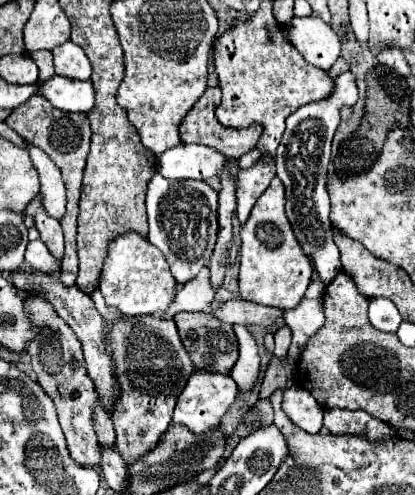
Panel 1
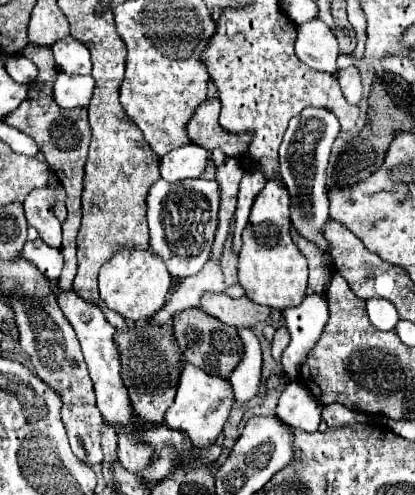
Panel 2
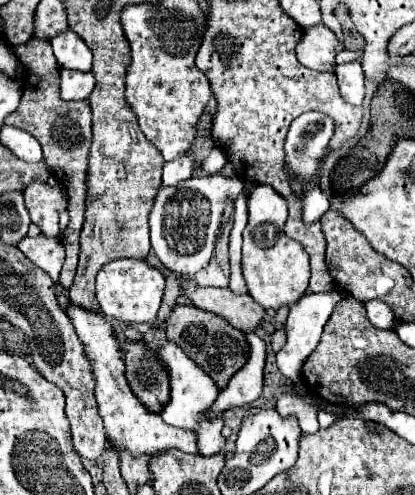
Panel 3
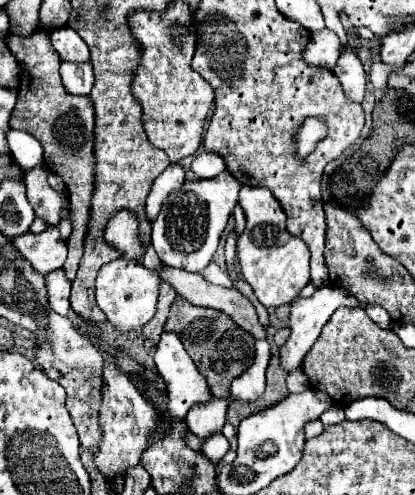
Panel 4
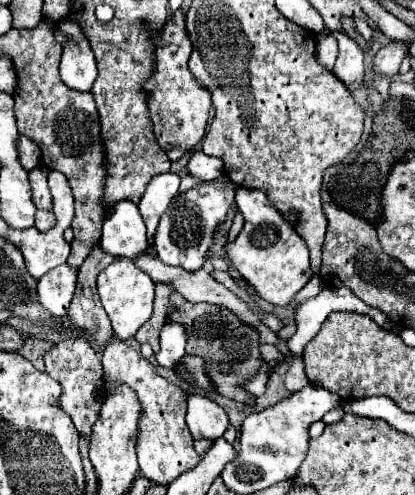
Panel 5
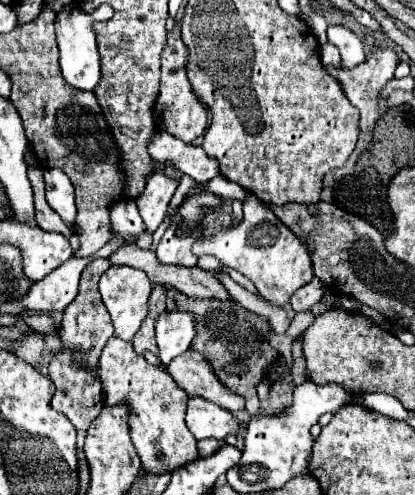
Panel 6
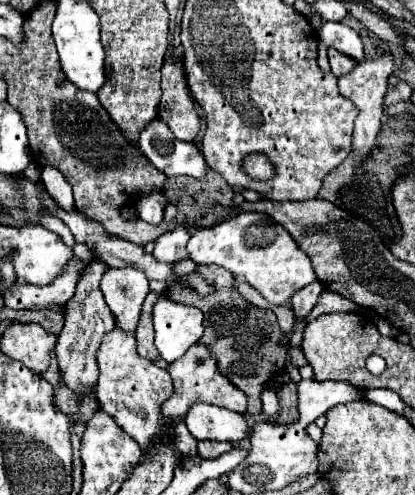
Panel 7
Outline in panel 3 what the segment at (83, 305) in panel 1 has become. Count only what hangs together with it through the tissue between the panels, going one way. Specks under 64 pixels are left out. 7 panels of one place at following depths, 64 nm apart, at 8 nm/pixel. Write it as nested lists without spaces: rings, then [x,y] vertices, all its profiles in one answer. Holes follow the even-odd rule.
[[[68,302],[66,314],[70,322],[76,328],[76,334],[80,342],[84,344],[84,352],[88,356],[88,362],[92,364],[94,380],[96,380],[96,400],[98,400],[98,410],[104,420],[104,428],[108,438],[118,446],[118,448],[128,448],[132,454],[160,454],[166,450],[180,450],[186,454],[198,454],[196,448],[196,436],[190,430],[174,428],[164,424],[164,420],[146,410],[140,400],[132,394],[128,388],[126,376],[124,376],[124,360],[122,352],[118,346],[118,340],[114,336],[114,330],[106,316],[102,312],[88,312],[86,308],[80,308],[72,302]]]

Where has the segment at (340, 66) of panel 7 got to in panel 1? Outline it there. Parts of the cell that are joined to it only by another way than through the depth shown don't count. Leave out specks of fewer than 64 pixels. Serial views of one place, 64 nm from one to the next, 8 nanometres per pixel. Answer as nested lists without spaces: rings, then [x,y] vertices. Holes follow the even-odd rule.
[[[292,18],[282,26],[286,40],[316,68],[328,70],[340,56],[340,38],[336,32],[320,18]]]

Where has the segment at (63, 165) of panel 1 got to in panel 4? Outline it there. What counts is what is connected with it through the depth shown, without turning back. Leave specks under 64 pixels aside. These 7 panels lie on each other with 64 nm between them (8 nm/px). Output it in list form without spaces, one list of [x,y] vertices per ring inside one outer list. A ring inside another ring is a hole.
[[[36,30],[32,36],[12,36],[6,40],[10,52],[20,64],[20,88],[18,102],[10,116],[10,128],[24,130],[32,134],[44,148],[44,164],[50,172],[58,174],[68,192],[70,200],[70,220],[72,234],[66,240],[68,260],[64,262],[64,274],[72,282],[78,270],[78,262],[84,250],[84,236],[88,230],[90,196],[94,192],[94,108],[88,96],[72,96],[64,90],[58,66],[60,56],[50,44],[50,34],[46,30]]]

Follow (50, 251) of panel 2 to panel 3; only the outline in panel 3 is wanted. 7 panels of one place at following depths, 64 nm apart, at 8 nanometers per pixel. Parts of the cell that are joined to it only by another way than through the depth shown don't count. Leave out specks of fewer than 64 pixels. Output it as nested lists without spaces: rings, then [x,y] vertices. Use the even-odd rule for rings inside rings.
[[[44,234],[36,236],[36,238],[24,238],[18,244],[18,250],[32,260],[38,268],[42,268],[48,276],[52,276],[52,280],[56,282],[64,264],[64,246],[60,242],[60,238],[48,238]]]

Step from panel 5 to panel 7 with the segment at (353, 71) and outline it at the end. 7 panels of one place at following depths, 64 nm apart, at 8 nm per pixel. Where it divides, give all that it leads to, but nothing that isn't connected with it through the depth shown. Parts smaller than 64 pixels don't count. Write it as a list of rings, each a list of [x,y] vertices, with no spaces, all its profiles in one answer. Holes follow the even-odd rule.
[[[324,22],[320,30],[320,38],[328,48],[336,48],[338,52],[350,56],[356,62],[364,60],[360,36],[352,28],[344,26],[342,22]]]

